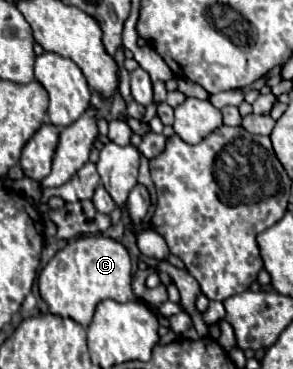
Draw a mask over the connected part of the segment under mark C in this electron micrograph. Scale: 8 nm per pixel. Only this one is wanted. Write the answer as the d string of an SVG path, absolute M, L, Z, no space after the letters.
M81 236L71 240L63 250L59 250L53 260L41 270L39 274L39 292L41 298L47 302L49 312L63 316L63 318L71 318L75 322L79 322L83 328L87 328L91 324L95 306L101 300L115 300L115 302L129 302L135 298L133 288L131 288L131 260L127 250L123 248L121 242L115 242L111 238L105 236Z

